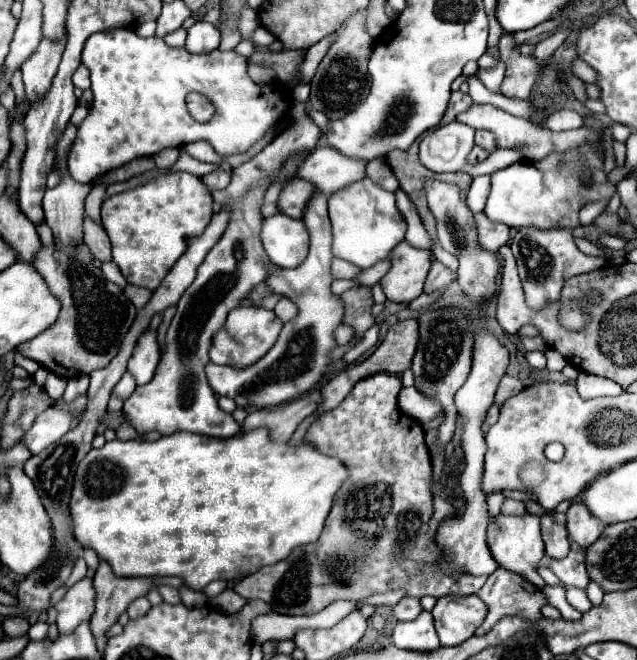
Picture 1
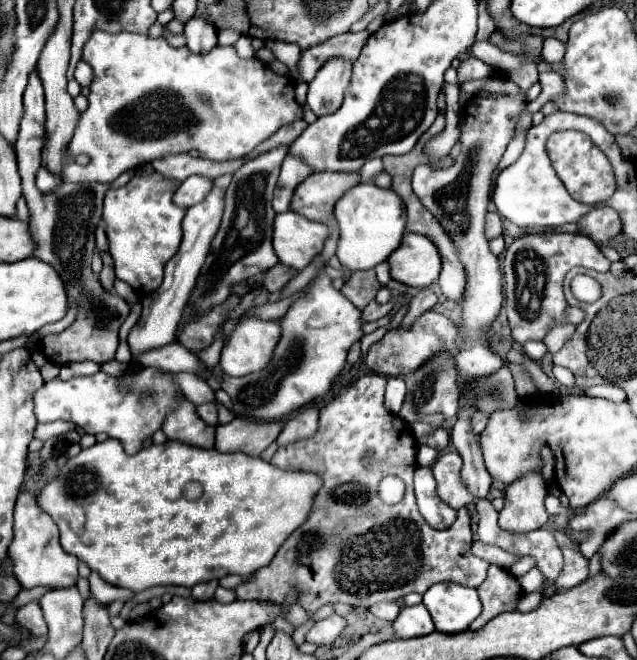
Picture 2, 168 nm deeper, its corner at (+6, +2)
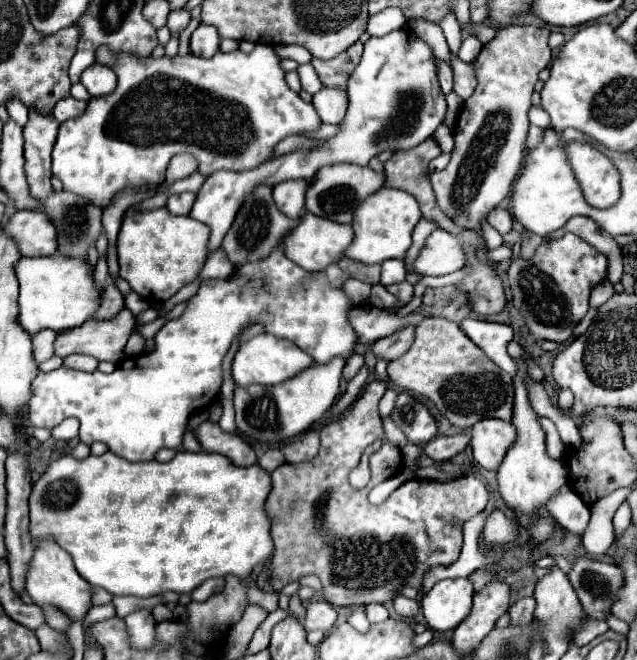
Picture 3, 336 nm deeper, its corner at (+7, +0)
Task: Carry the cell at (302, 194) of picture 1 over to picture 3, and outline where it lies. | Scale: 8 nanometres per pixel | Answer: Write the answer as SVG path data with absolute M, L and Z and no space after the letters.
M332 164L324 166L316 172L308 192L306 192L306 210L314 216L322 216L340 224L352 222L352 210L372 192L384 186L384 174L376 174L368 166L354 166L354 164Z

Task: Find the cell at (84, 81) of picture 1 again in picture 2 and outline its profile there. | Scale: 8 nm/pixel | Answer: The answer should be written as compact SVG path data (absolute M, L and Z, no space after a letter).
M79 62L77 64L77 70L75 70L75 80L81 84L81 86L89 86L93 82L93 70L87 62Z

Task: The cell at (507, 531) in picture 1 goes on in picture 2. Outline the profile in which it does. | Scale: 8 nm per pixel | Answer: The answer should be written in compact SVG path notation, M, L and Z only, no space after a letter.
M539 470L527 472L523 478L507 484L505 506L499 512L499 526L509 532L531 532L541 528L549 514L545 512L545 498L549 482Z

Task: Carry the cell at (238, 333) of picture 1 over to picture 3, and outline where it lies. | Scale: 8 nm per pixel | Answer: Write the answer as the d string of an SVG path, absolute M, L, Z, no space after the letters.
M262 332L240 346L240 350L236 352L234 364L232 364L232 376L238 386L248 386L254 382L256 384L278 384L282 380L296 376L300 370L308 368L312 362L314 360L306 352L302 352L294 342Z

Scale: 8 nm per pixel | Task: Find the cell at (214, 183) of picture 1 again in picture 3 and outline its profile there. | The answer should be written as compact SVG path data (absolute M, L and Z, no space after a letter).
M184 192L180 196L170 196L166 208L172 214L188 214L190 208L192 208L192 204L194 204L194 200L196 200L196 196L192 192Z

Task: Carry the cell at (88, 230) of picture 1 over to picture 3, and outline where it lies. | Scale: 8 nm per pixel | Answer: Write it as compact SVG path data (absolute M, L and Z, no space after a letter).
M108 282L108 284L104 286L102 302L100 302L100 306L98 306L94 318L96 318L96 320L108 320L108 318L116 316L122 308L124 308L124 296L120 294L120 290L118 290L112 282Z

